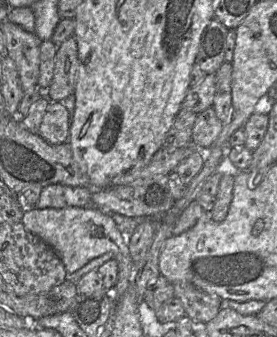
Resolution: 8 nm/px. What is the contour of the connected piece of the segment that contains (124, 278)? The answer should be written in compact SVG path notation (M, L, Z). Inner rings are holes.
M27 207L21 221L25 229L40 237L60 256L69 275L74 274L88 262L105 253L112 253L118 262L118 280L112 289L115 303L129 286L129 277L133 270L133 261L125 239L117 228L112 216L96 207L66 207L61 209Z

